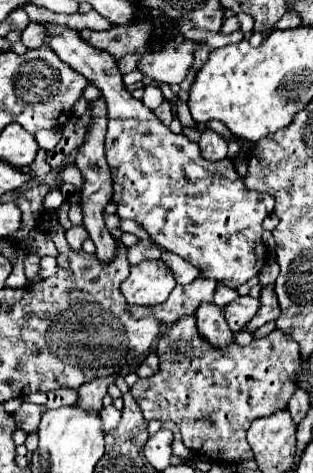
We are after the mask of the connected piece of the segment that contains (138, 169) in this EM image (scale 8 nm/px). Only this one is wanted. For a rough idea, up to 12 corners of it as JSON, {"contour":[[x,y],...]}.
{"contour":[[44,23],[102,91],[120,219],[240,287],[268,193],[208,163],[124,89],[114,57]]}

